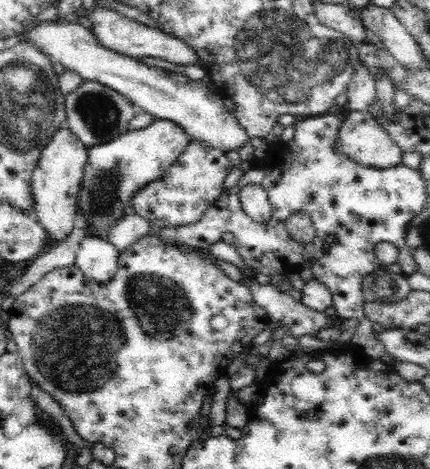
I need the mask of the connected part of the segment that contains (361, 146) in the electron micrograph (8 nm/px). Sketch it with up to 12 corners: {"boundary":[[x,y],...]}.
{"boundary":[[363,110],[343,119],[335,150],[361,167],[401,164],[400,148]]}

